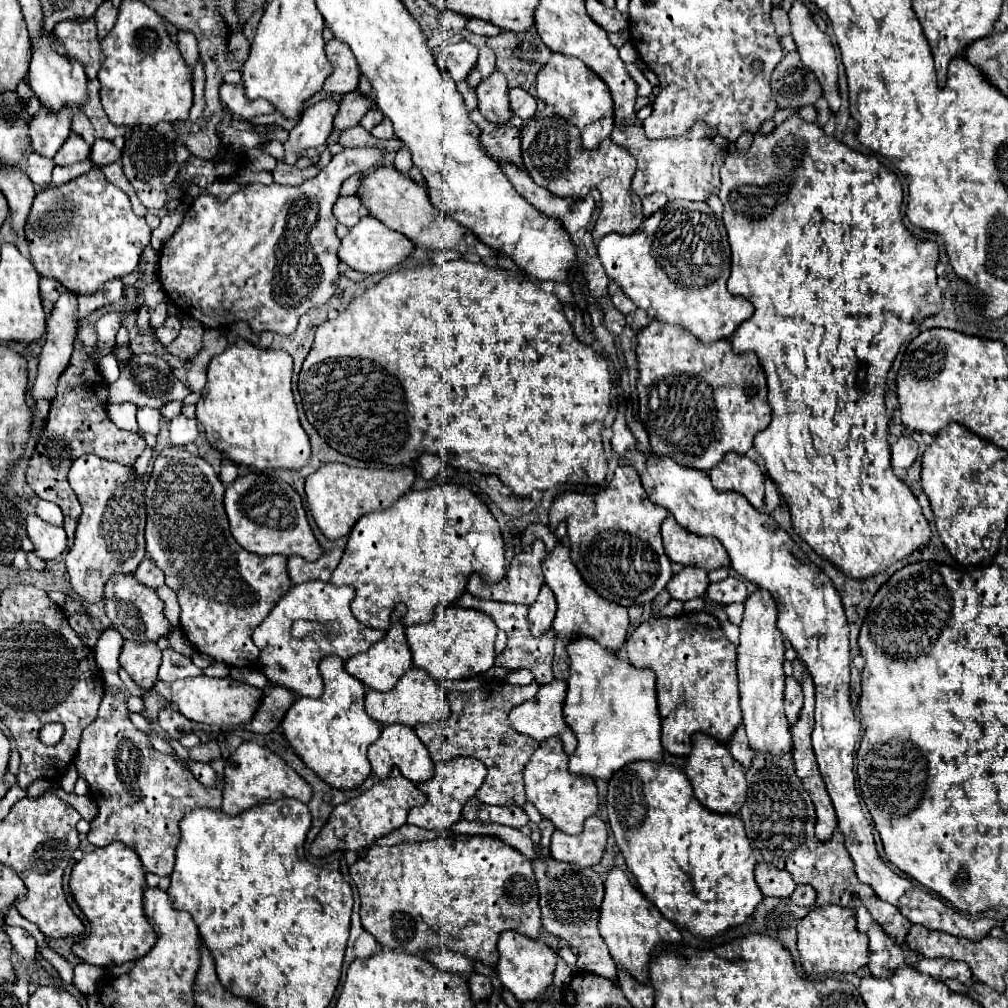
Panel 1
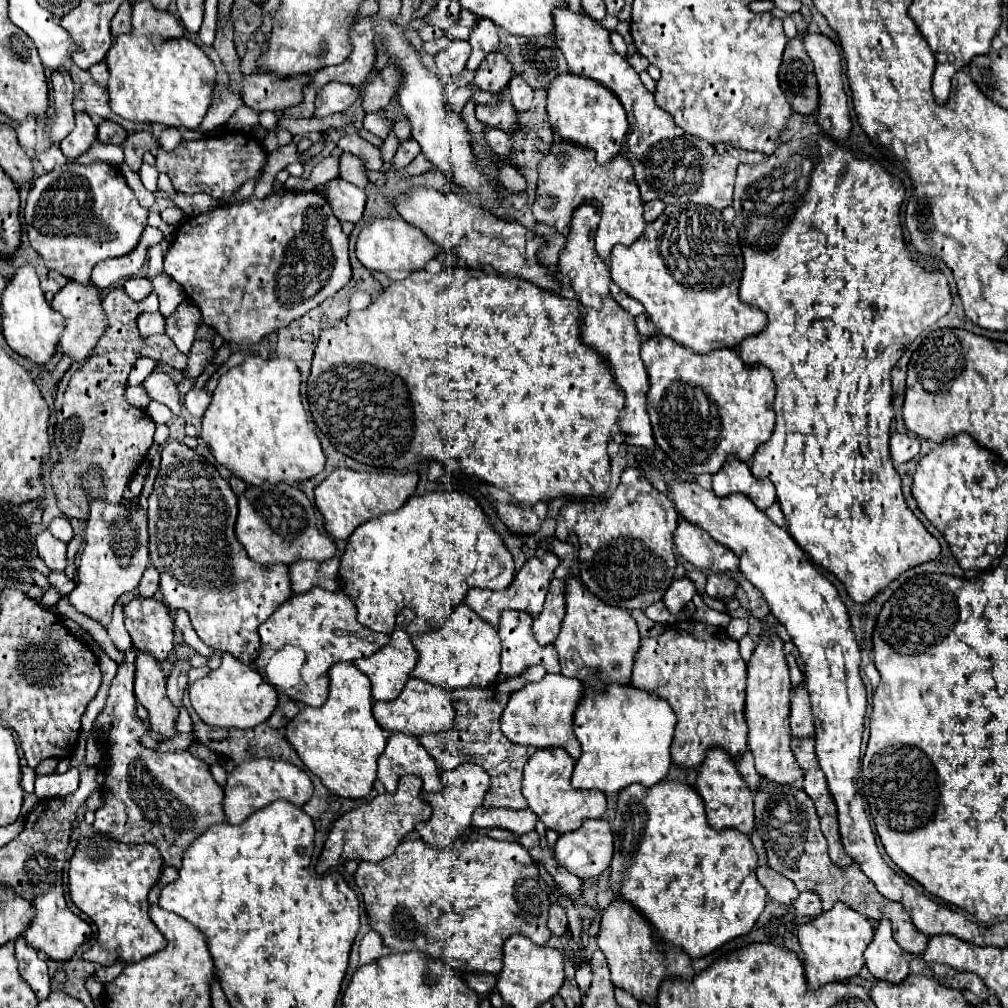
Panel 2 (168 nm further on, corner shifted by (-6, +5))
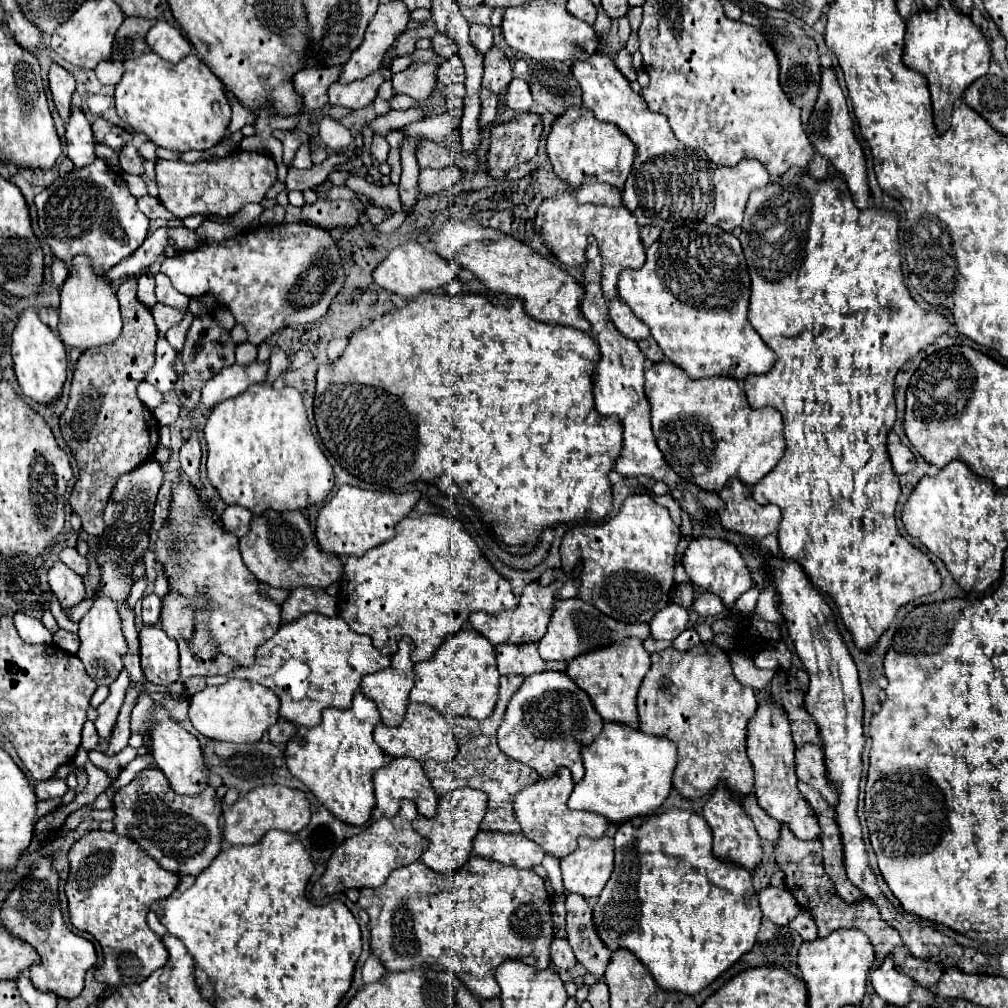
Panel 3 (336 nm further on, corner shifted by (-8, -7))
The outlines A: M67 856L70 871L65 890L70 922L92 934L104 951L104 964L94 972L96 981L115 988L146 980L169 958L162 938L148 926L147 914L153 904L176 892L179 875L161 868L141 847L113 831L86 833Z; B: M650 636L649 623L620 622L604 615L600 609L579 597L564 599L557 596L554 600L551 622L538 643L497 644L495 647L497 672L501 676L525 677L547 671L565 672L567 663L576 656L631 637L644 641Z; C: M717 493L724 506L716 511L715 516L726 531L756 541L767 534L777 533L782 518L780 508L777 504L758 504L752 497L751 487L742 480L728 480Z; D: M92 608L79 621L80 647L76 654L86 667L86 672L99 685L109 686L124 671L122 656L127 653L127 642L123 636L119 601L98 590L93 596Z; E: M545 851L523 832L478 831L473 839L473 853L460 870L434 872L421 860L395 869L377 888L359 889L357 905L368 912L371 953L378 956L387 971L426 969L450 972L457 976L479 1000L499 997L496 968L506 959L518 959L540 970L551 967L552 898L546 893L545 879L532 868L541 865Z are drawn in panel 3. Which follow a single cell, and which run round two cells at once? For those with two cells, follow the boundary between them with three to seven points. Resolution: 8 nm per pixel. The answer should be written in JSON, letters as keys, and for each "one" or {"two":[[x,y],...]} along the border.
{"A":"one","B":{"two":[[537,643],[538,654],[543,659],[549,661],[562,660],[566,663]]},"C":"one","D":"one","E":{"two":[[472,854],[495,859],[515,867],[531,869]]}}

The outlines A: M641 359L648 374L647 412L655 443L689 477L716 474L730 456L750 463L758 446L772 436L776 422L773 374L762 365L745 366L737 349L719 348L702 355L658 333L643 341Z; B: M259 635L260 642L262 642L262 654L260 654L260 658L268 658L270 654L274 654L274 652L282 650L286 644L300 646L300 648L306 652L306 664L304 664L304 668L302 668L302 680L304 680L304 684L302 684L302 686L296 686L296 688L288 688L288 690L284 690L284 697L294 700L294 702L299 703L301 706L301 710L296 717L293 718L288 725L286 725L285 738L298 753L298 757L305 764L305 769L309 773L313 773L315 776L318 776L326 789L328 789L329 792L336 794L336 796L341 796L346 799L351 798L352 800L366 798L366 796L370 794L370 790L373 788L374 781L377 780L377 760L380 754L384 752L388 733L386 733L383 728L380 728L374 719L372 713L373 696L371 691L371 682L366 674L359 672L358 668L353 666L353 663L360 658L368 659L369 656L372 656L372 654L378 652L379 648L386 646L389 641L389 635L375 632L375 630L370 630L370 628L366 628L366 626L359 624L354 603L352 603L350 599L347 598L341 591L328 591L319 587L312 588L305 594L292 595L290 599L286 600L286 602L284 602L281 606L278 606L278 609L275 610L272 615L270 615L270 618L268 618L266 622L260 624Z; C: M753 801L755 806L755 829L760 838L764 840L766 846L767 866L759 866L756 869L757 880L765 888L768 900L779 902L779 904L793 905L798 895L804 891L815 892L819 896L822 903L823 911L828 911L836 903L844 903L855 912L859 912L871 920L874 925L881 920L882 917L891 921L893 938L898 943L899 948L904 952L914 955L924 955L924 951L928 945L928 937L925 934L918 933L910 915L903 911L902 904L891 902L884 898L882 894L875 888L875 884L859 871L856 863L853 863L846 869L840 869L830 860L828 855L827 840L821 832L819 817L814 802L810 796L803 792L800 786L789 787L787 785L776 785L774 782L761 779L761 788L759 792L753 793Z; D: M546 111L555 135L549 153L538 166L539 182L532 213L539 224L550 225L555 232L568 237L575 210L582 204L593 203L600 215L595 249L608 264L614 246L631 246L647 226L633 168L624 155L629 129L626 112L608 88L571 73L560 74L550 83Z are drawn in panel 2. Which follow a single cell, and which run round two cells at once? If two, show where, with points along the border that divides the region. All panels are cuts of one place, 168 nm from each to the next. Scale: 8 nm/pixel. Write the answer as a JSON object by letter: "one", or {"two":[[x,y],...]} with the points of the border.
{"A":"one","B":{"two":[[352,663],[350,661],[338,661],[328,671],[327,697],[320,706],[301,706]]},"C":{"two":[[767,866],[769,865],[787,877],[800,892]]},"D":{"two":[[555,133],[566,142],[592,150],[599,163],[623,154]]}}

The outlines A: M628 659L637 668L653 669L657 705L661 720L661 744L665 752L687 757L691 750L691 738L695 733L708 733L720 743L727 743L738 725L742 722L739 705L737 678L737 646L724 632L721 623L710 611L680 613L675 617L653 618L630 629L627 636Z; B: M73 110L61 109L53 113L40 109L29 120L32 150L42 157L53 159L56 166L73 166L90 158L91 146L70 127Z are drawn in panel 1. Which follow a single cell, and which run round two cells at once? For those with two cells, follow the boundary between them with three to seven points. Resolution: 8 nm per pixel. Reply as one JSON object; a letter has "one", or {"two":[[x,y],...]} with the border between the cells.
{"A":"one","B":{"two":[[71,131],[62,145],[53,158]]}}

